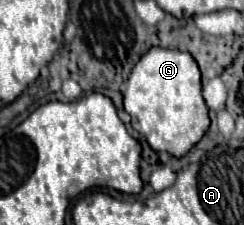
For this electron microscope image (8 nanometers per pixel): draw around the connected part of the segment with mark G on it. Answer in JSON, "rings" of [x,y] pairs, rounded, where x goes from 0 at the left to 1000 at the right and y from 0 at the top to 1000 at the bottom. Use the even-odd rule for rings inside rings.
{"rings":[[[615,213],[549,293],[533,320],[533,347],[516,364],[508,400],[508,489],[541,524],[541,569],[598,613],[615,658],[631,676],[689,676],[713,702],[746,702],[852,578],[861,516],[844,453],[820,418],[820,311],[795,276],[795,258],[770,231],[738,222],[680,222],[680,213]]]}

